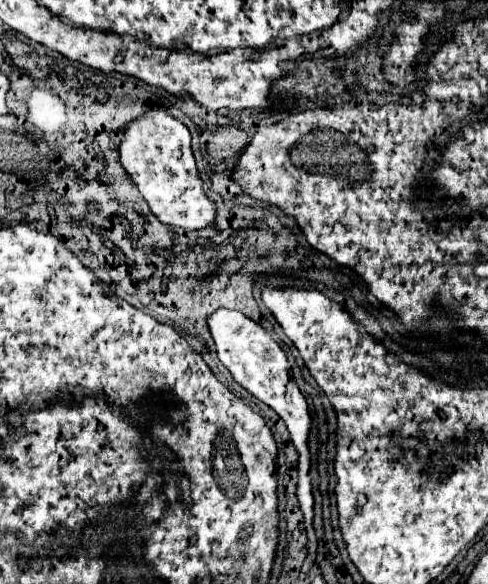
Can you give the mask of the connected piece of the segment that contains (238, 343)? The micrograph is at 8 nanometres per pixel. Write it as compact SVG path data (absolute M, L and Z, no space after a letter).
M218 309L208 317L208 327L216 343L218 359L222 365L232 373L232 377L256 399L266 403L270 409L274 409L286 423L292 443L300 455L298 459L298 501L300 505L314 505L312 497L312 485L310 485L310 449L308 449L308 435L312 427L312 419L308 413L308 403L304 395L300 393L298 385L292 383L290 377L290 363L280 349L280 345L252 319L248 319L240 311L230 309Z

